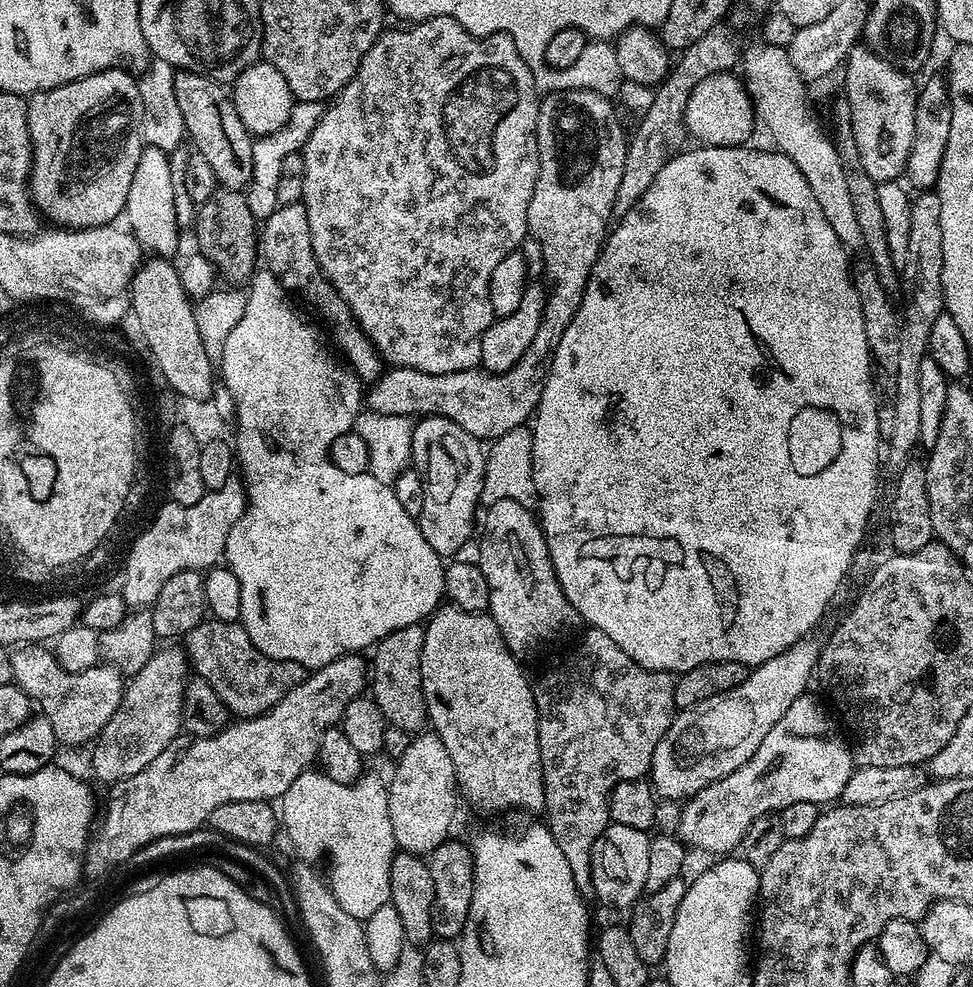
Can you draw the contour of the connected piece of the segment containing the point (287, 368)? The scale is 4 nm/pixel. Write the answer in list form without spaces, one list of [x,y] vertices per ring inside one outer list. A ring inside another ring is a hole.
[[[259,271],[251,277],[251,284],[252,289],[244,300],[242,322],[238,322],[234,330],[230,330],[230,338],[224,347],[222,361],[224,367],[222,384],[230,390],[232,400],[236,404],[234,424],[240,429],[236,432],[236,440],[234,439],[234,451],[239,471],[241,473],[244,471],[243,479],[246,481],[247,491],[247,509],[241,519],[233,525],[225,543],[226,564],[237,576],[238,584],[241,586],[239,619],[244,622],[243,631],[250,634],[254,646],[258,646],[258,650],[262,650],[267,656],[273,656],[276,660],[297,660],[305,669],[315,670],[329,664],[331,660],[339,659],[342,655],[356,654],[364,650],[360,648],[371,649],[377,642],[402,626],[427,621],[441,607],[440,596],[442,600],[445,595],[445,565],[441,563],[442,557],[426,542],[426,538],[422,538],[419,523],[413,516],[406,514],[406,510],[402,510],[402,502],[398,502],[391,487],[378,482],[370,474],[363,476],[342,474],[342,470],[338,470],[338,466],[332,464],[330,455],[332,443],[342,434],[353,431],[356,418],[362,411],[361,381],[357,380],[351,371],[343,367],[336,368],[335,362],[324,353],[323,346],[316,341],[315,334],[292,313],[292,308],[288,305],[289,297],[271,272]]]

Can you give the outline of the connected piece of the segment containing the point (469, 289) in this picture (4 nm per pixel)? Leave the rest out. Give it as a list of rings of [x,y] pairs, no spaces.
[[[431,16],[428,20],[413,23],[405,28],[408,28],[405,32],[385,30],[380,33],[380,37],[374,42],[372,49],[362,58],[355,78],[343,88],[339,96],[335,97],[327,105],[324,117],[314,126],[308,143],[302,149],[302,155],[306,162],[306,182],[304,183],[304,199],[302,203],[310,222],[312,245],[314,246],[316,260],[320,263],[320,271],[335,286],[340,297],[346,301],[348,308],[352,311],[352,317],[355,318],[356,323],[360,325],[360,328],[372,341],[376,351],[380,353],[385,361],[393,360],[391,363],[401,368],[413,368],[419,372],[445,376],[451,372],[465,372],[467,368],[476,368],[480,364],[482,337],[484,337],[486,330],[494,319],[492,303],[490,302],[490,278],[494,274],[494,266],[498,266],[498,262],[502,262],[502,258],[506,258],[506,254],[517,251],[525,237],[529,235],[528,211],[530,210],[530,198],[534,194],[534,186],[538,178],[538,170],[540,169],[540,156],[536,153],[536,119],[540,113],[540,106],[536,84],[532,81],[532,76],[534,76],[533,69],[526,66],[526,62],[518,54],[516,43],[512,41],[511,36],[507,32],[495,32],[492,36],[475,36],[472,32],[467,32],[452,16]]]

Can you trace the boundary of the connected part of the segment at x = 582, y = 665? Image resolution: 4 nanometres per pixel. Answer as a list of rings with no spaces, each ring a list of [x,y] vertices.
[[[589,627],[577,646],[577,656],[557,672],[544,676],[535,685],[536,709],[540,715],[540,757],[544,767],[544,812],[546,827],[558,850],[570,865],[570,874],[581,892],[588,888],[592,847],[610,823],[608,801],[614,786],[627,780],[639,780],[652,772],[652,757],[658,742],[670,730],[678,715],[674,702],[673,677],[666,672],[644,668],[626,654],[602,630]]]

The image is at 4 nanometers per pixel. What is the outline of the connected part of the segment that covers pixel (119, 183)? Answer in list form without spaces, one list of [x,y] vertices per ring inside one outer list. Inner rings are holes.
[[[119,66],[94,72],[69,84],[37,92],[28,100],[28,129],[32,139],[30,191],[36,211],[64,230],[100,228],[124,212],[142,151],[142,98],[137,77]]]

